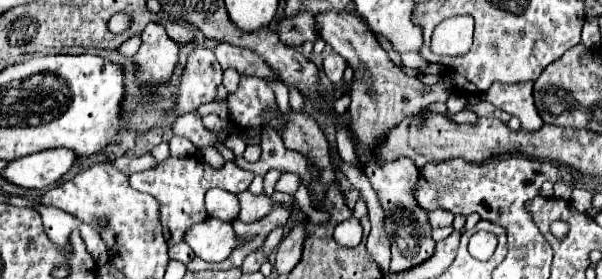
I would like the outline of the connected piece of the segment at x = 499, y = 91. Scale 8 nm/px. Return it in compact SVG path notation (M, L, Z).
M492 84L490 92L484 92L484 100L510 116L516 116L528 132L542 126L542 118L532 100L532 84Z

